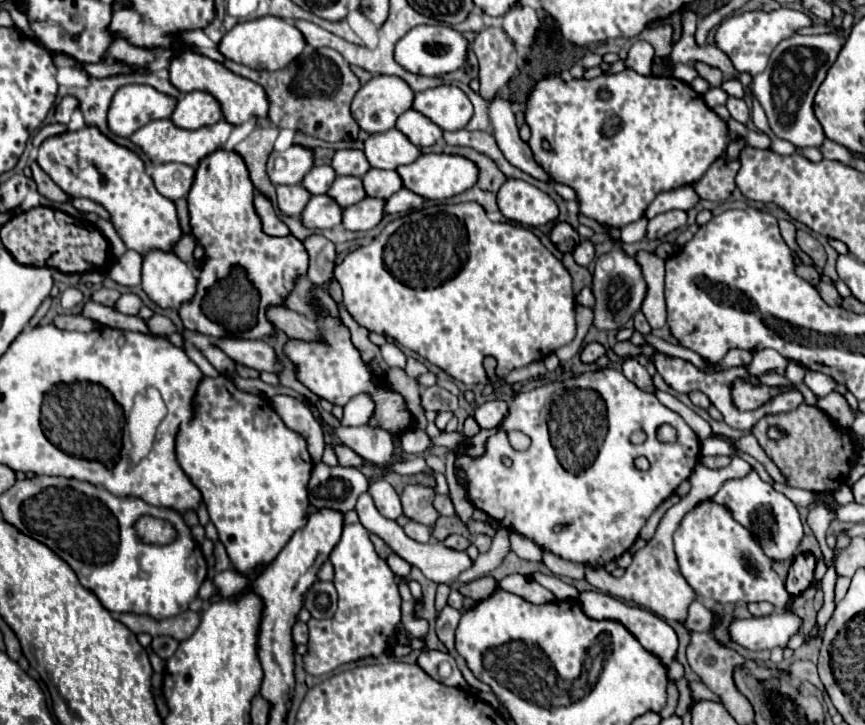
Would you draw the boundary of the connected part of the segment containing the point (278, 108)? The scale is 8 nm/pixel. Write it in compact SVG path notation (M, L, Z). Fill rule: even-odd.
M307 46L303 56L297 60L297 64L289 64L283 70L267 72L267 70L253 70L243 64L237 64L233 60L223 62L231 72L249 78L257 84L261 84L267 92L269 100L269 120L277 128L291 128L301 130L309 136L337 142L337 140L355 140L359 136L359 124L351 116L351 100L361 88L359 78L351 72L347 60L335 52L333 48L317 50ZM297 78L297 82L295 82Z

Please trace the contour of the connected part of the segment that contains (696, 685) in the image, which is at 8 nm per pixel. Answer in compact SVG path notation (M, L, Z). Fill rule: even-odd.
M689 682L689 687L691 688L691 706L701 700L713 700L713 702L719 700L719 702L721 702L721 698L719 698L715 692L711 692L702 682Z

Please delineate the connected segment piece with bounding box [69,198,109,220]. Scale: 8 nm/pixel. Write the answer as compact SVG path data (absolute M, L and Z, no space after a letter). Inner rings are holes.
M71 198L69 200L77 210L81 210L81 212L95 212L95 214L99 214L101 218L105 218L105 220L109 220L109 214L107 214L107 210L105 208L101 208L99 204L95 204L93 200L87 200L87 198Z

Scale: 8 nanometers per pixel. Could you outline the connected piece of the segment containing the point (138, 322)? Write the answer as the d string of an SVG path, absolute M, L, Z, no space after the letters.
M89 300L89 302L83 304L81 314L87 316L87 318L93 318L93 320L99 322L101 326L121 328L121 330L135 330L135 332L149 334L147 324L145 324L139 316L127 316L127 314L121 314L121 312L117 312L117 310L109 308L109 306L97 304L97 302L93 302L93 300Z

